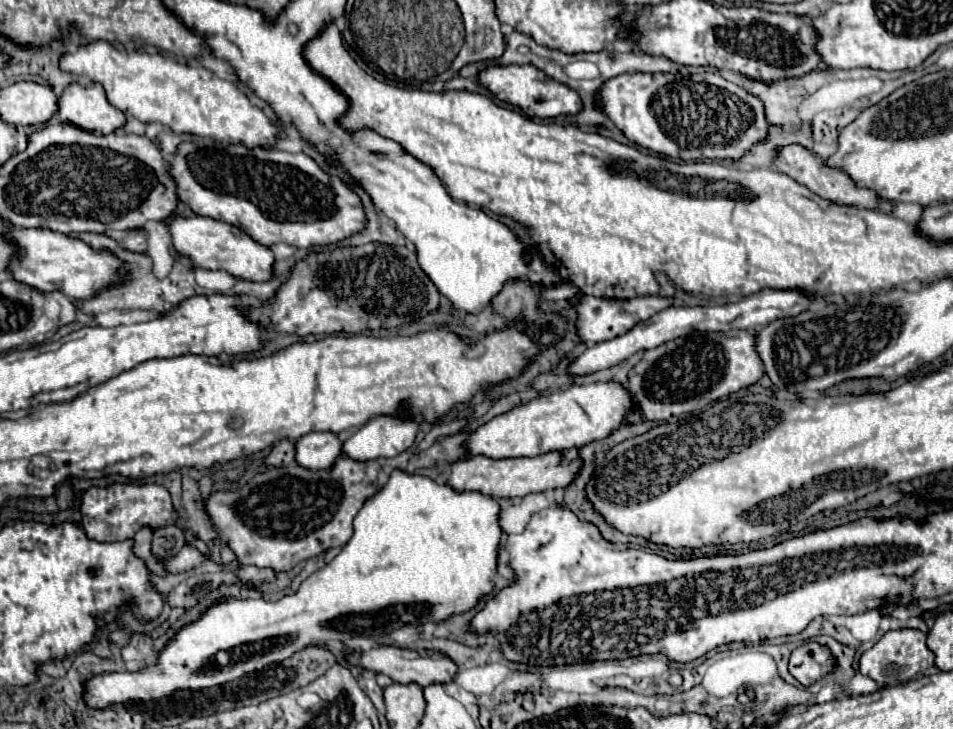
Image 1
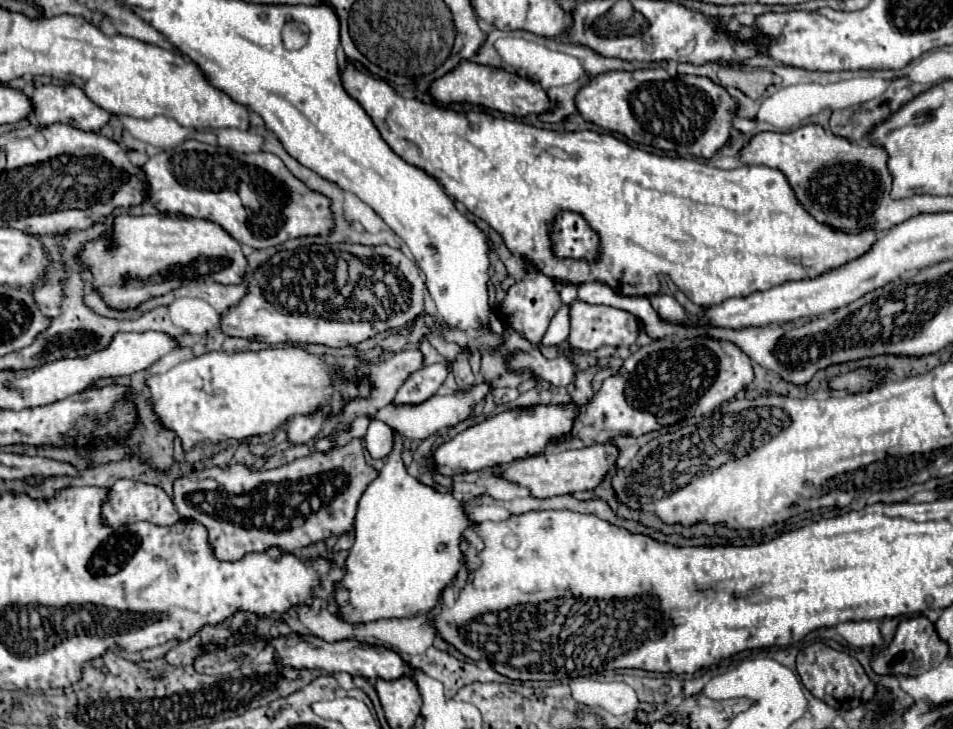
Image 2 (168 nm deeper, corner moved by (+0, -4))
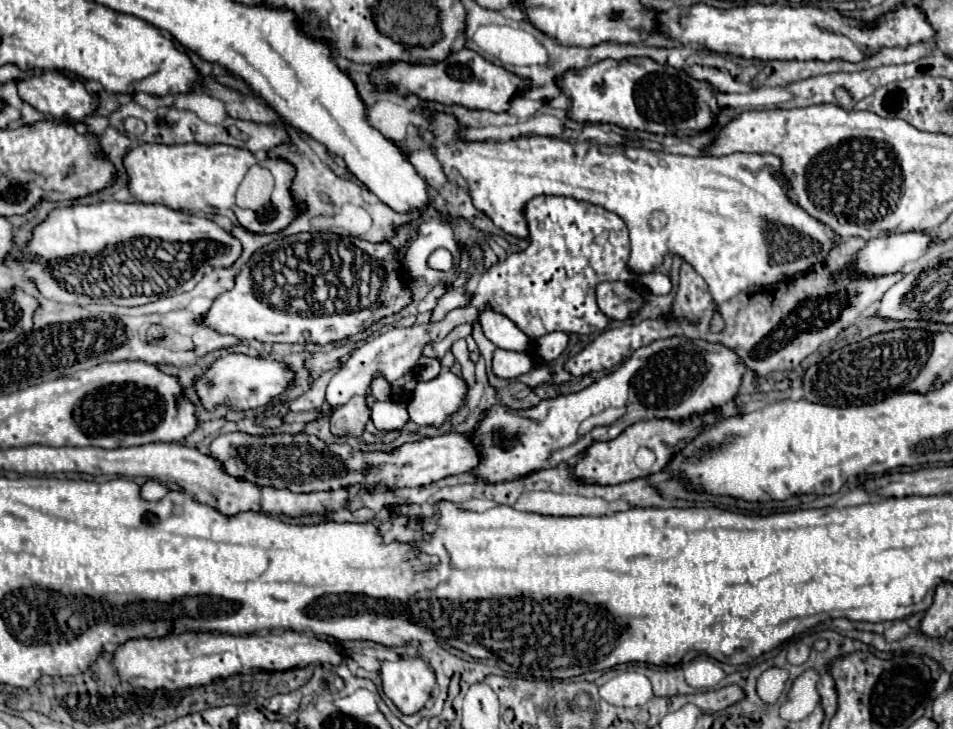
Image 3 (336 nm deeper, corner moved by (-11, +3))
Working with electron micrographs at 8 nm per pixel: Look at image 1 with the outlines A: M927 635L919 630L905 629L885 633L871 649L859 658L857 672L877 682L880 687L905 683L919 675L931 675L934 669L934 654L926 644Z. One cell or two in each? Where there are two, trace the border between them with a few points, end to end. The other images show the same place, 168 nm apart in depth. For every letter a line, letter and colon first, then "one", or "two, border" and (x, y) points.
A: one

